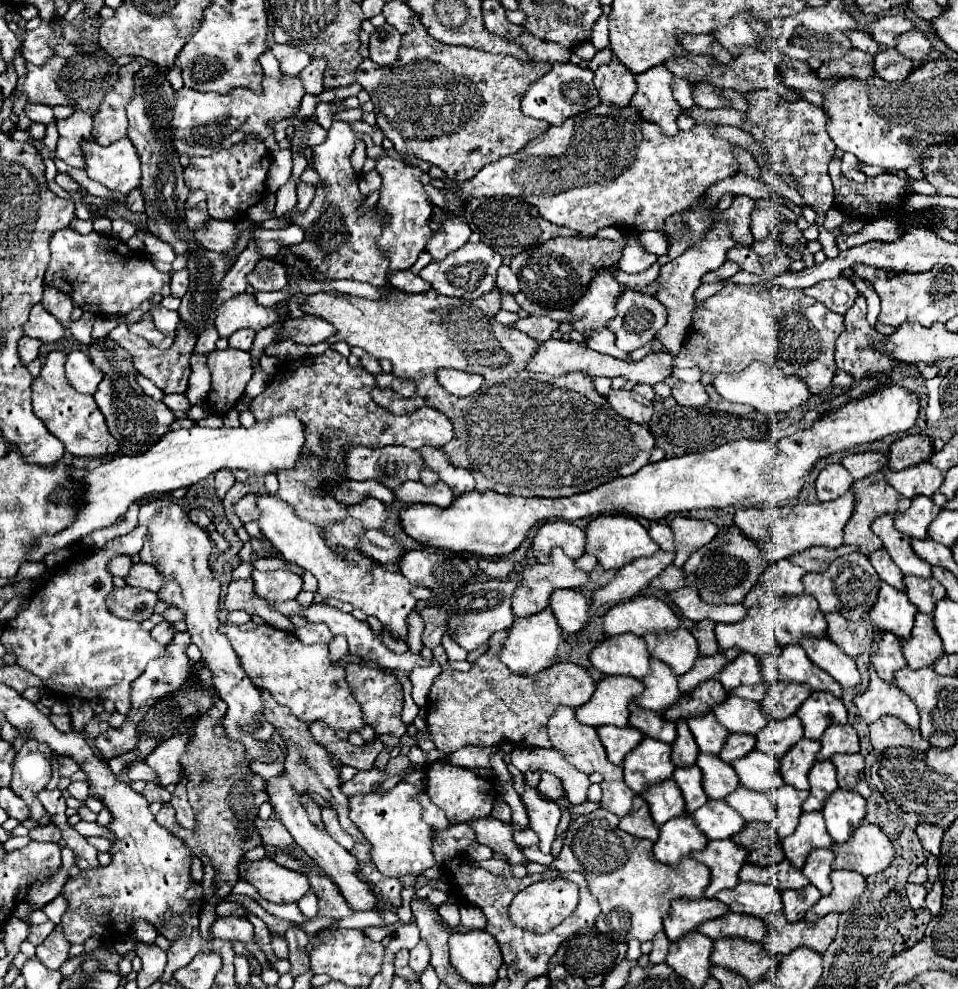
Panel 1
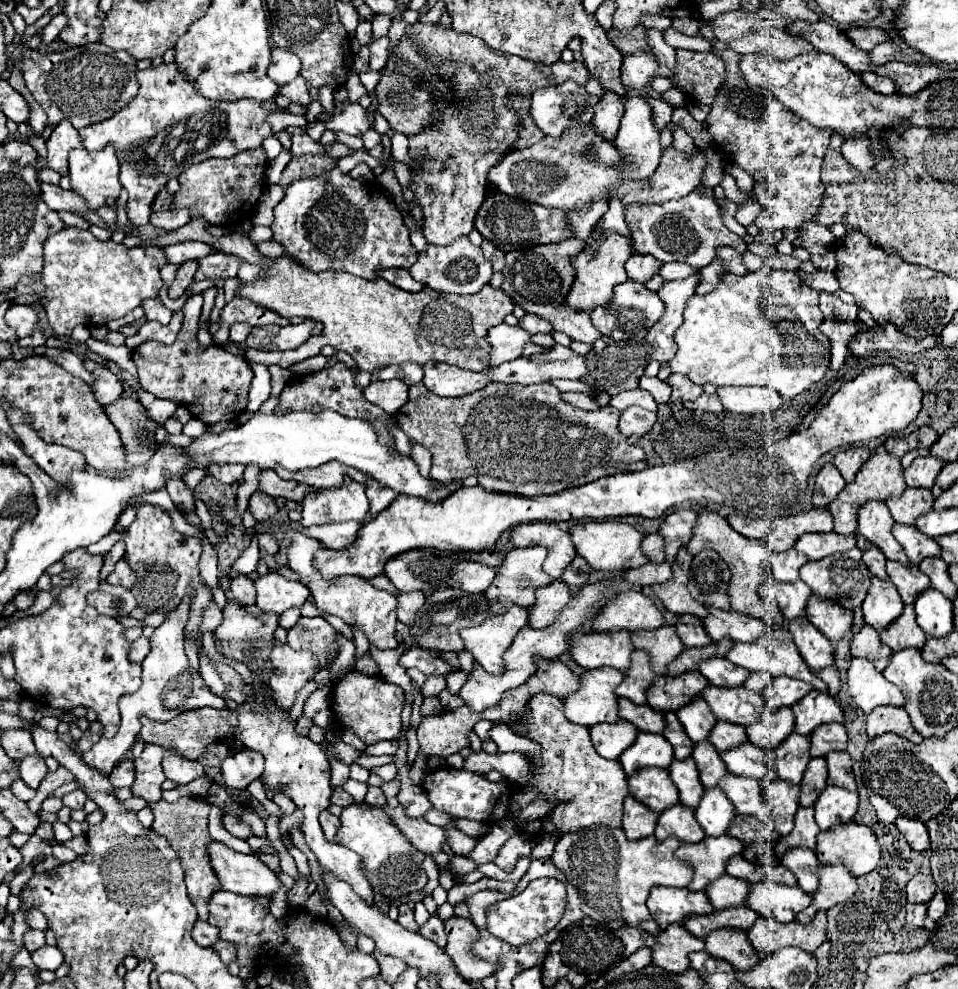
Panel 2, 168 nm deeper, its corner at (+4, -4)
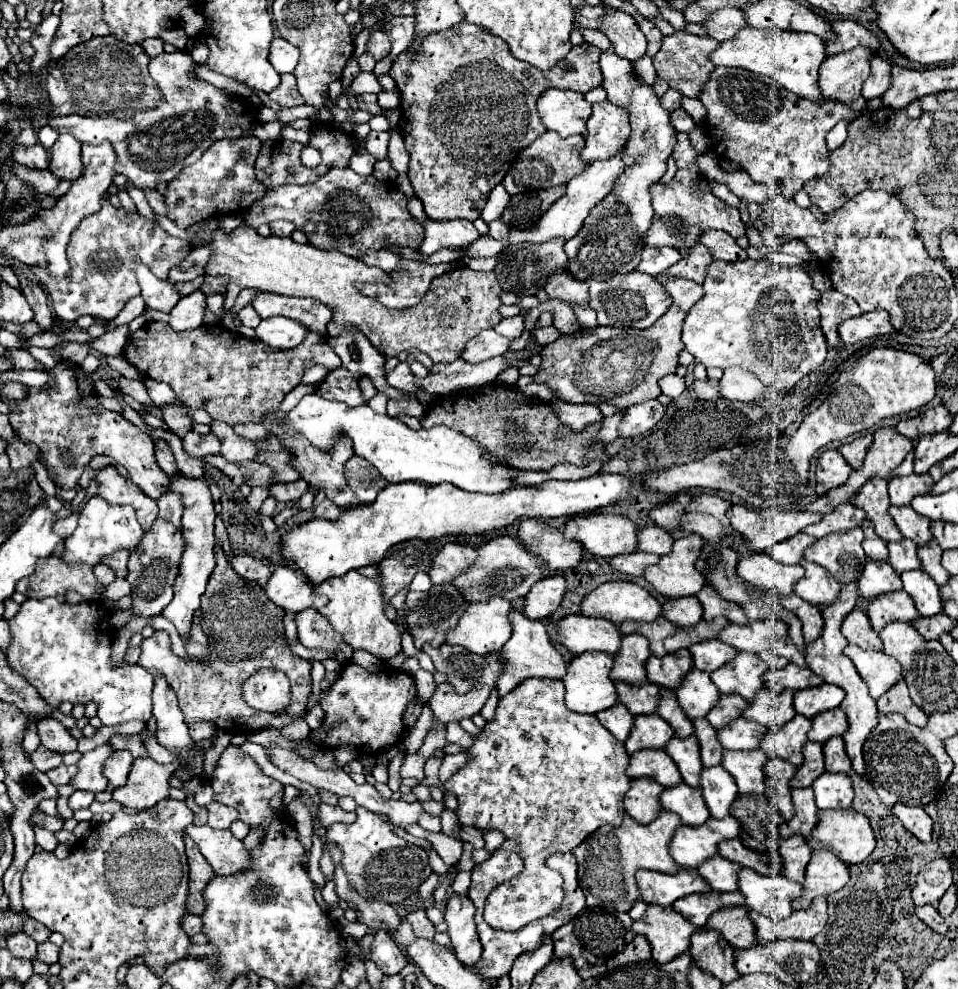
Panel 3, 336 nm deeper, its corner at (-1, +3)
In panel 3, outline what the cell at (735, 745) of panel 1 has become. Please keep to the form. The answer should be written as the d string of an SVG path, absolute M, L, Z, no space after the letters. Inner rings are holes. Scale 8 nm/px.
M737 693L721 695L719 705L715 705L715 709L711 709L711 713L707 715L707 721L715 729L721 729L721 727L729 725L733 719L741 717L745 707L747 707L747 701L743 701L743 697L739 697Z

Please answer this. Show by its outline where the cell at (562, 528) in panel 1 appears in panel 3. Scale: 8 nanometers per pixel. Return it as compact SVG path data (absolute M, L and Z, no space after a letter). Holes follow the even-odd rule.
M523 519L517 537L523 545L539 553L539 559L551 573L575 569L583 559L581 543L567 541L557 527L547 525L543 519Z

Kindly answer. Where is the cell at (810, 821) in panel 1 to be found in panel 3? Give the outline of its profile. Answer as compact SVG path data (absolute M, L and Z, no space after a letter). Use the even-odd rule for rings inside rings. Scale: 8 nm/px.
M791 789L795 815L791 821L784 822L780 827L780 835L784 838L797 834L807 837L817 823L817 805L813 789Z

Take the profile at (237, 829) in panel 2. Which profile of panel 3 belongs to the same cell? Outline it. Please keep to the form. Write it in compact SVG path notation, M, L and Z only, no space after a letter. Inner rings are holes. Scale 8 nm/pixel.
M211 801L209 805L205 805L205 809L209 815L207 825L213 829L229 829L229 825L237 819L237 811L233 807L227 807L217 801Z

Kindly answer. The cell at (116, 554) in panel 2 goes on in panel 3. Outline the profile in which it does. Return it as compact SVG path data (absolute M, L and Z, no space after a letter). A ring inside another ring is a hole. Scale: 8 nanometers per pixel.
M95 565L93 573L95 573L95 579L99 581L99 585L103 585L103 587L107 587L109 583L115 581L115 573L107 565Z

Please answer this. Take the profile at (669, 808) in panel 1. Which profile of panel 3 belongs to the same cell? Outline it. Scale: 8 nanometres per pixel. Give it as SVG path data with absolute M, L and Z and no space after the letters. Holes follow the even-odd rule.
M641 749L639 753L633 753L627 775L631 779L651 777L663 787L673 787L683 781L675 761L663 749Z

